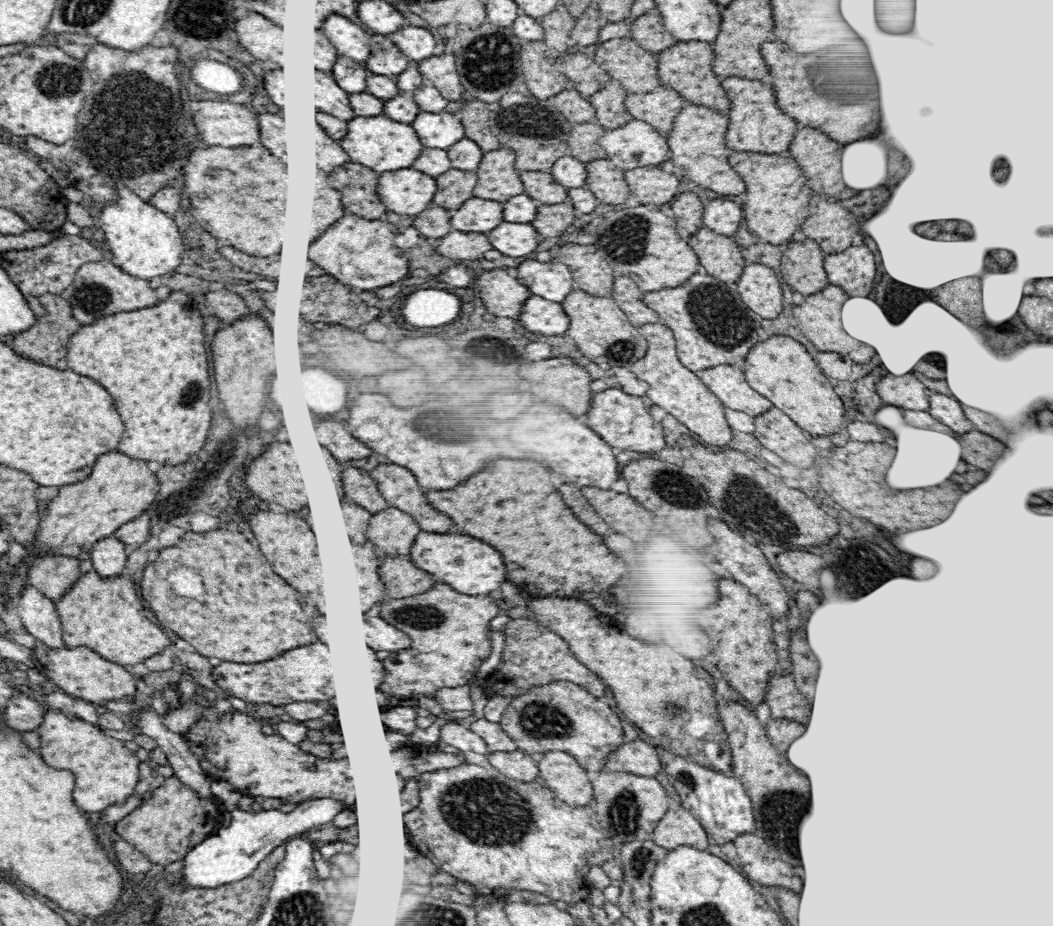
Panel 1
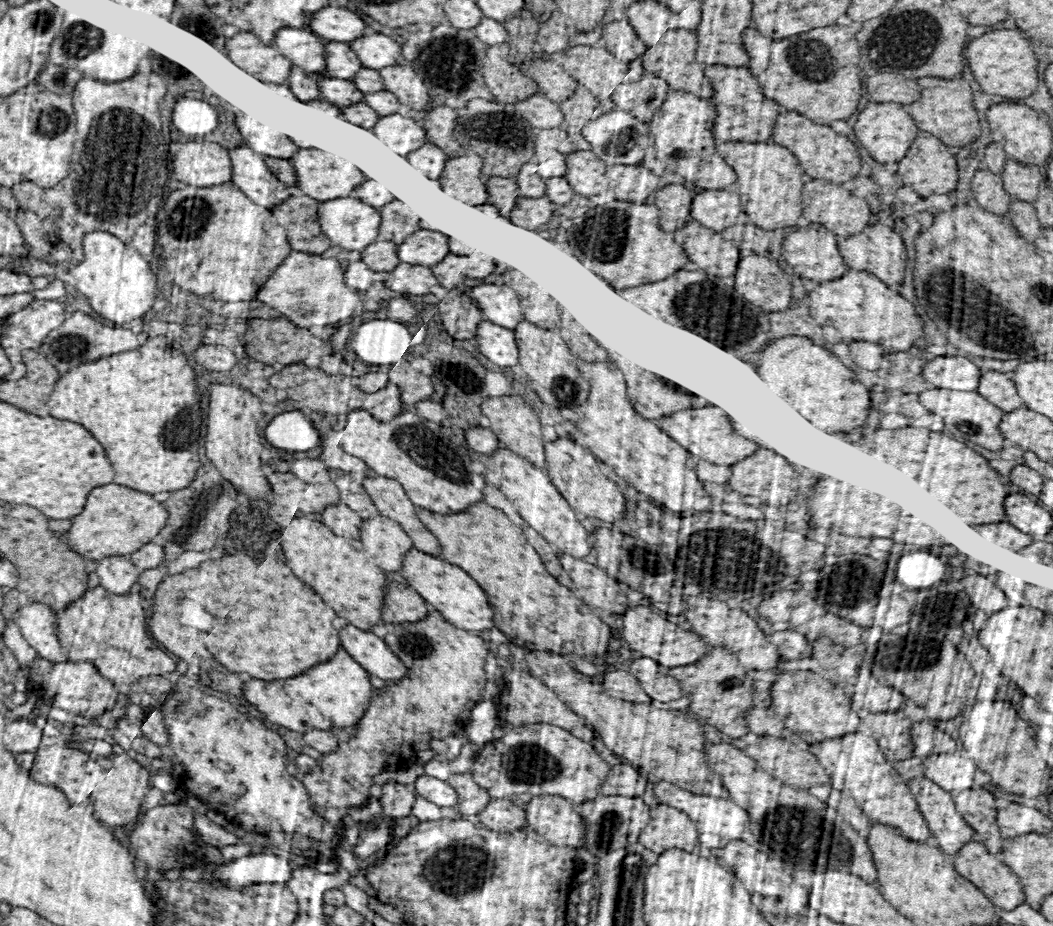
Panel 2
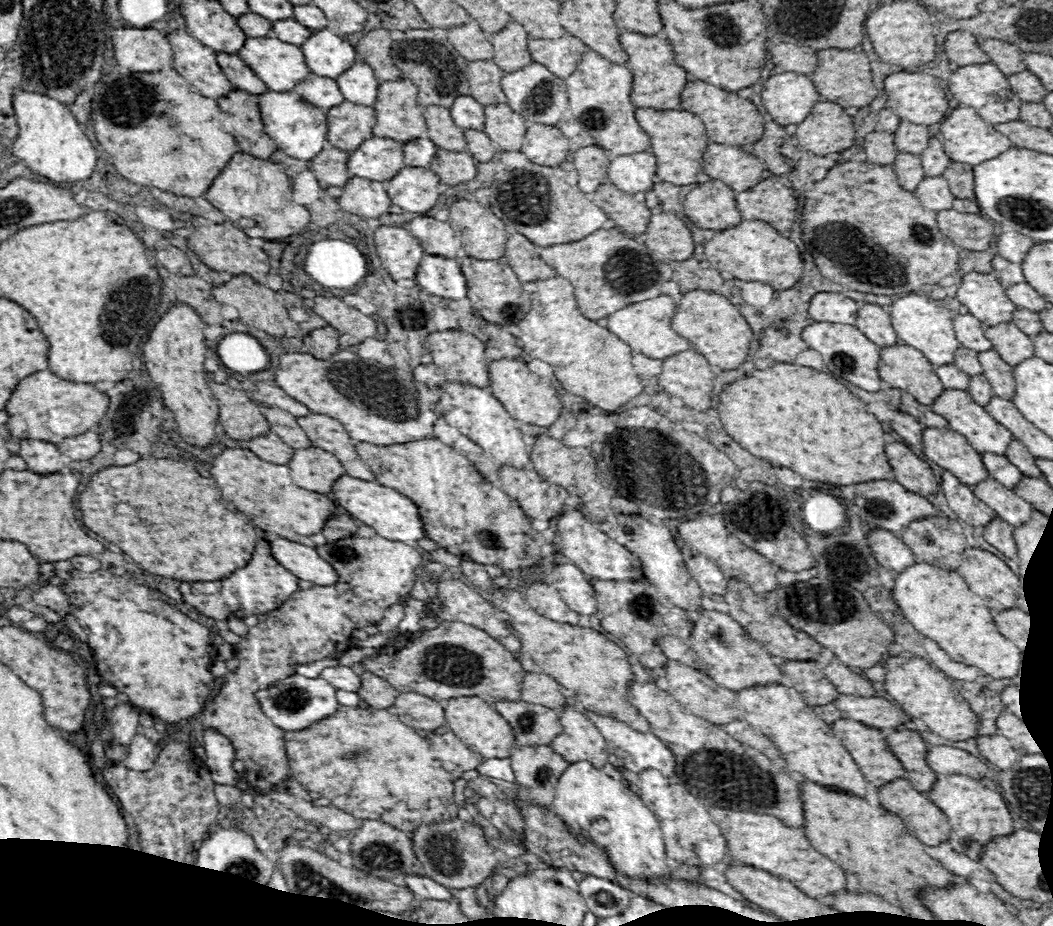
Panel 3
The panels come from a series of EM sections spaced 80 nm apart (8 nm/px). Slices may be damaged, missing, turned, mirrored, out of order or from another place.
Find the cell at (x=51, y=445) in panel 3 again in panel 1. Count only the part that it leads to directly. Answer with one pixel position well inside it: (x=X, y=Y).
(x=109, y=556)

